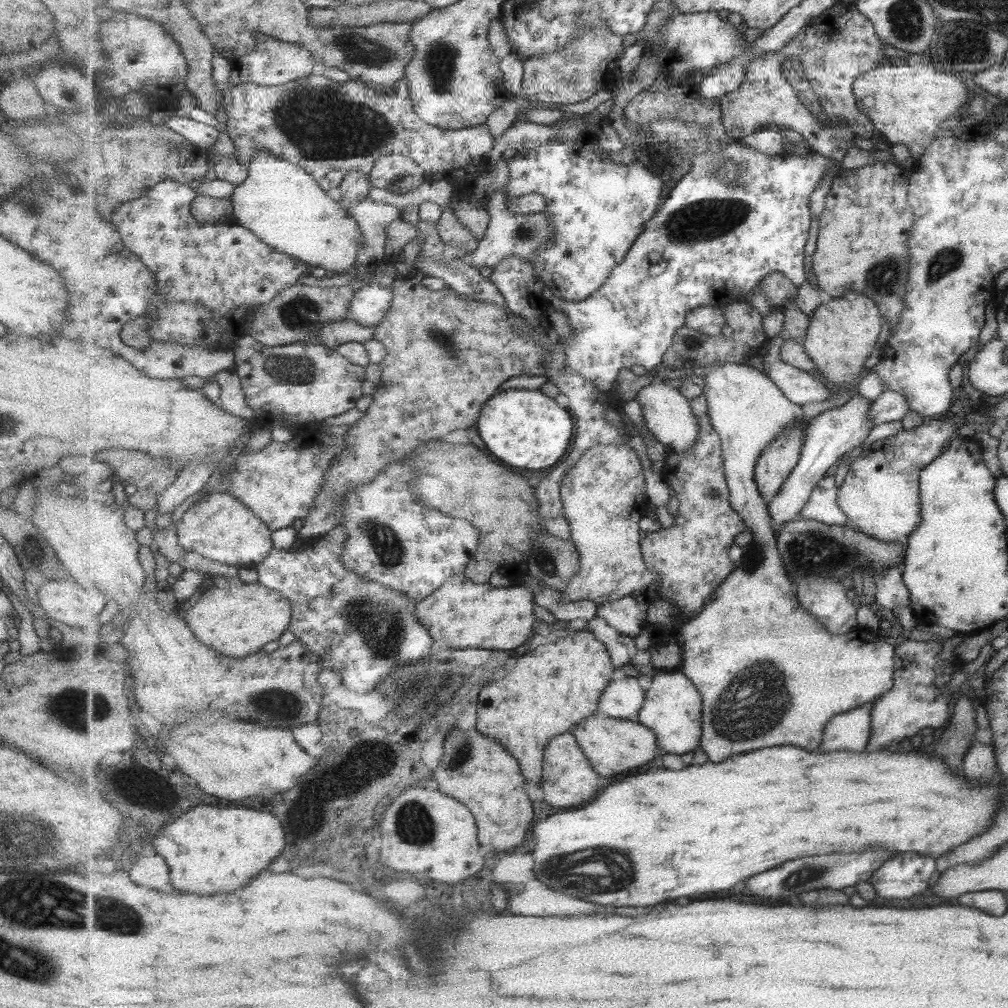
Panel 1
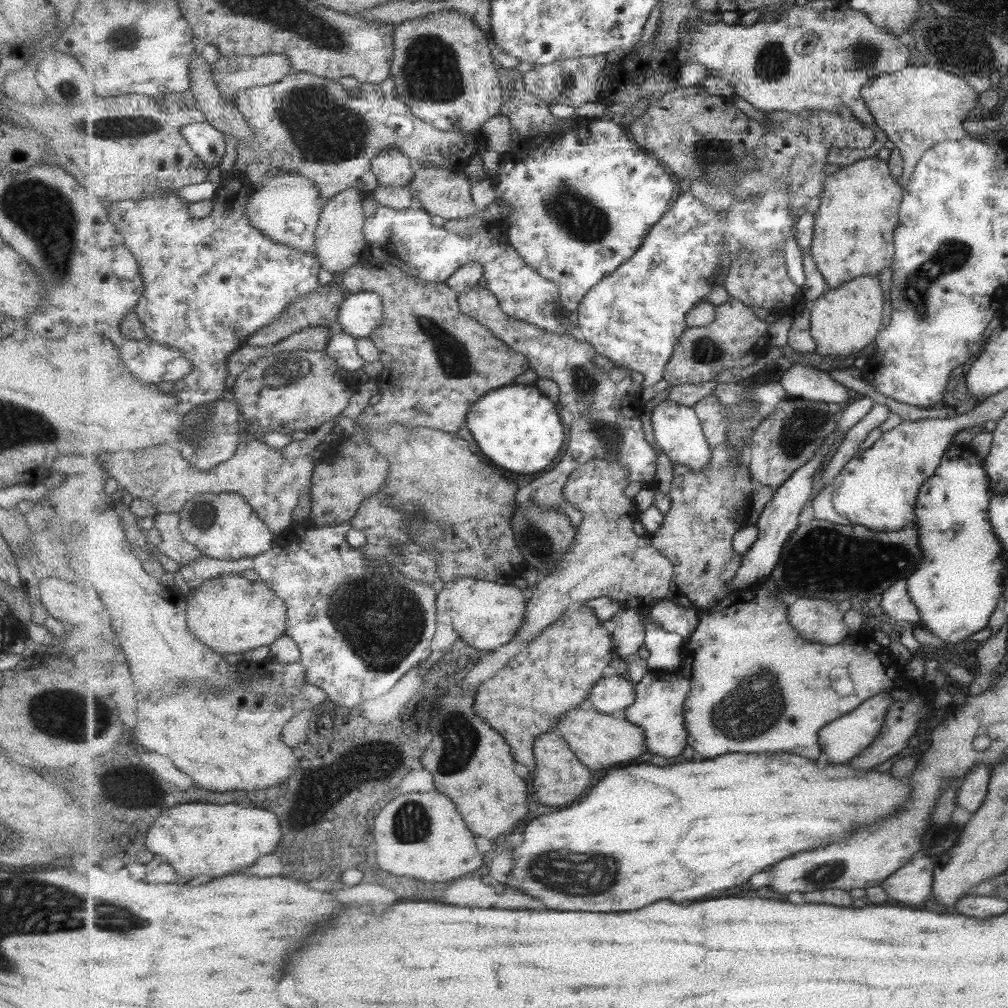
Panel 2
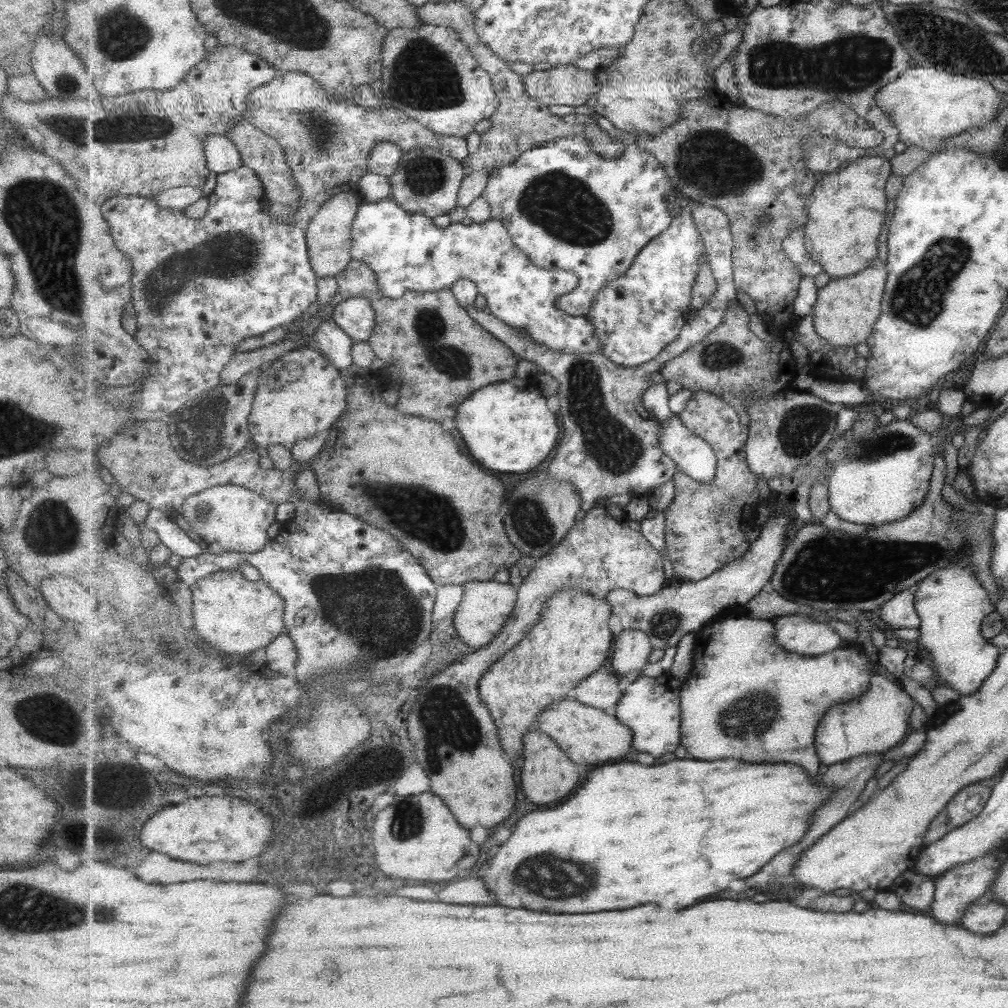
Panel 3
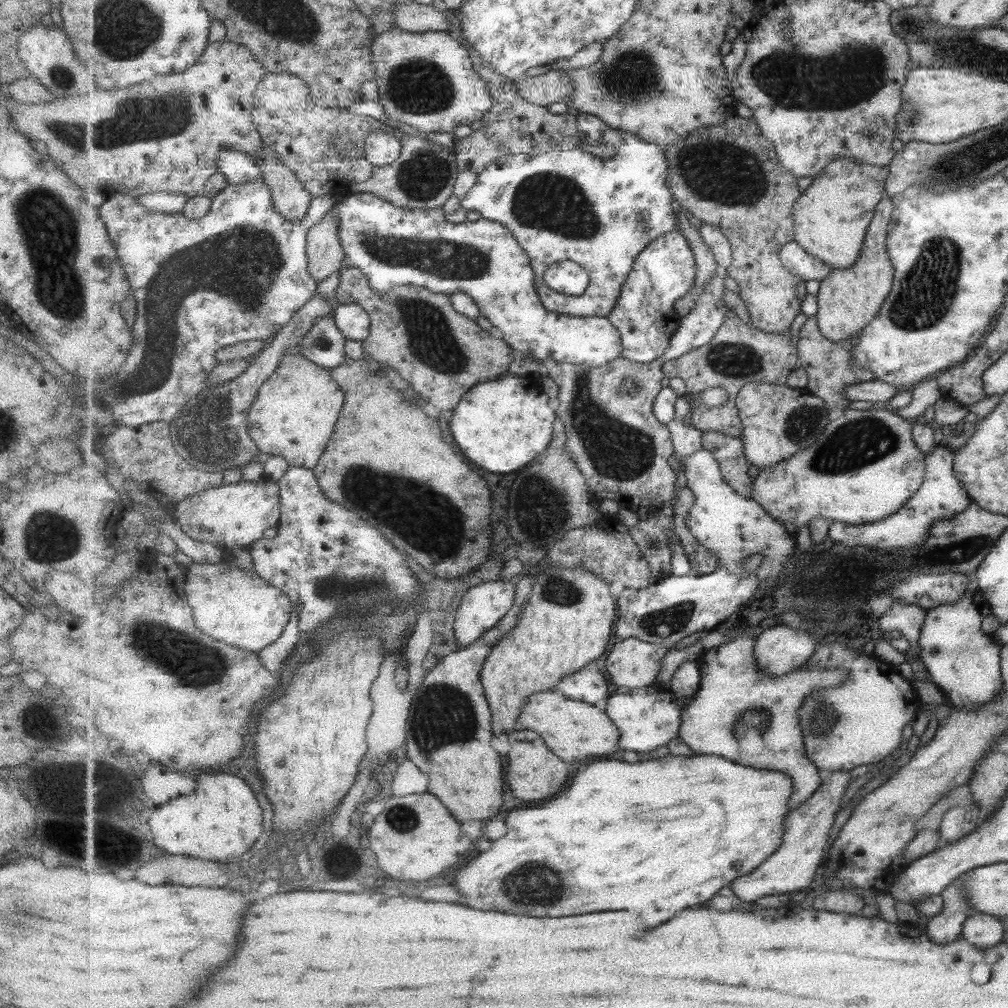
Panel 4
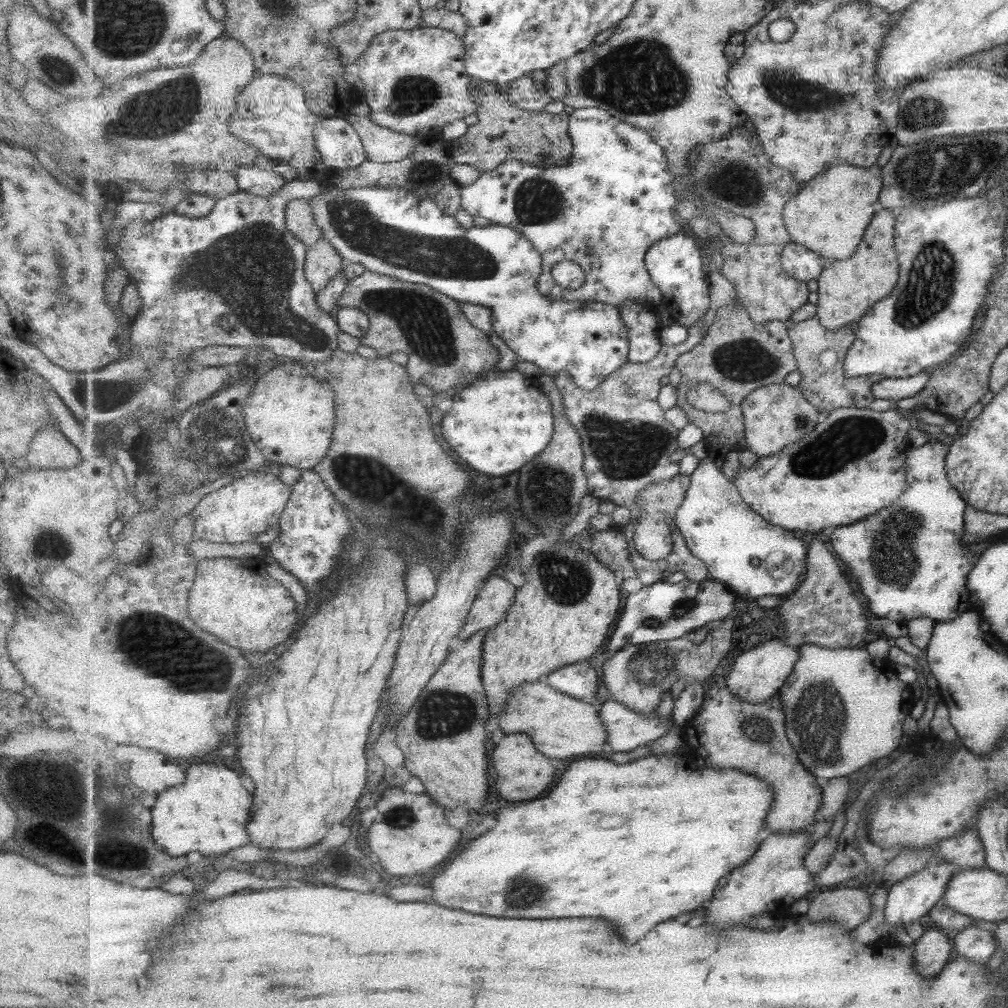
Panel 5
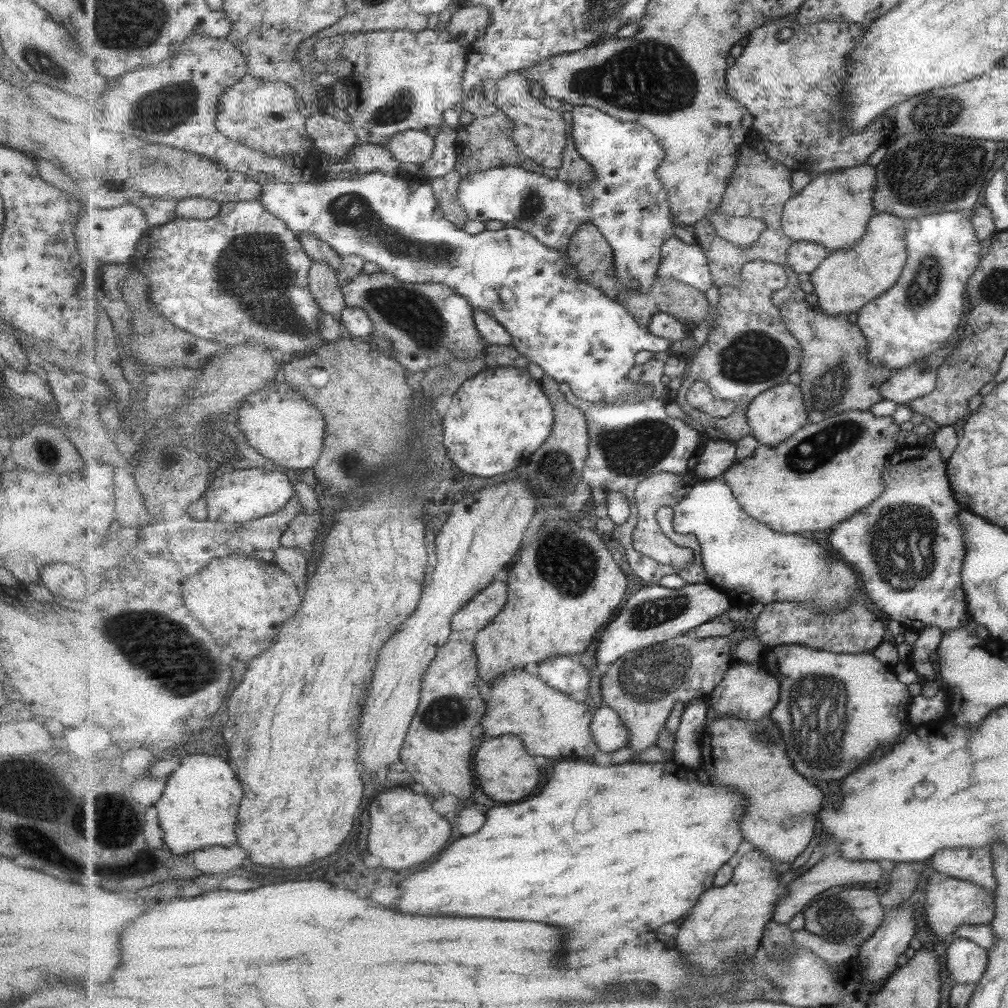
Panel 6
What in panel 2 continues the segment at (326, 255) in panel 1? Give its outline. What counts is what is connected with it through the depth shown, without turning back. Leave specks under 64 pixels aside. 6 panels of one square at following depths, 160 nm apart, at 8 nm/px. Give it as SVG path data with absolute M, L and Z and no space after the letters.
M287 169L277 171L264 183L254 185L255 192L246 204L251 224L279 244L288 244L301 252L317 255L316 232L323 212L323 208L317 206L322 199L319 188L313 186L312 180Z

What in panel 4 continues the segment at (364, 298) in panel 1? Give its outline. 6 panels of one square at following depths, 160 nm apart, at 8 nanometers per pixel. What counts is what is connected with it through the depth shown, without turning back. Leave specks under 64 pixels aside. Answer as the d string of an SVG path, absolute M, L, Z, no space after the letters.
M336 304L332 316L348 340L363 342L372 334L372 318L360 304Z

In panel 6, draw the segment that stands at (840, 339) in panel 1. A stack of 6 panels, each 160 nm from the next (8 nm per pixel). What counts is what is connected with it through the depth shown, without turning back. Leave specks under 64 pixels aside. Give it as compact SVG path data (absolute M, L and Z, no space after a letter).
M887 212L877 213L859 244L847 250L831 252L820 268L810 275L822 311L829 316L848 315L851 312L858 314L866 304L885 294L896 283L907 263L907 245L903 234L903 220Z

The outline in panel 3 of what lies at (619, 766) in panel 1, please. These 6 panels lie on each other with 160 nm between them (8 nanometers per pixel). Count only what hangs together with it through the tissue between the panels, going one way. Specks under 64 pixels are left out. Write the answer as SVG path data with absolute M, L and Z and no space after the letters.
M565 700L561 704L553 704L553 708L549 708L549 712L545 712L540 716L541 724L537 724L536 728L541 726L541 730L549 736L553 736L557 740L557 744L561 744L561 748L565 748L565 752L569 752L569 756L573 756L573 760L577 760L577 764L599 764L599 762L613 762L613 760L621 760L623 756L627 756L629 752L634 752L633 738L634 732L629 725L623 724L613 712L606 712L601 708L585 708L581 702L577 700Z

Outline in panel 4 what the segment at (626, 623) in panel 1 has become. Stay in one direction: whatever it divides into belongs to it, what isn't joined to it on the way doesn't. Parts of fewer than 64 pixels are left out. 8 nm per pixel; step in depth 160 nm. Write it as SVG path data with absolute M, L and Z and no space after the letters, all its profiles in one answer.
M637 638L618 640L605 661L612 684L617 685L620 691L651 686L656 682L655 676L661 670L661 659L667 651L667 648L658 644Z

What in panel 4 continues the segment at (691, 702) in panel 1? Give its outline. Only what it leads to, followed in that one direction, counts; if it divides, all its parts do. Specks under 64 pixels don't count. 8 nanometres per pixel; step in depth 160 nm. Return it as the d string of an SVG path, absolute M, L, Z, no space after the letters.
M655 686L634 688L627 691L619 690L607 700L605 711L621 729L622 738L619 741L621 750L653 752L661 746L667 746L671 740L675 740L681 735L683 706L673 698L663 700L661 691L657 692Z

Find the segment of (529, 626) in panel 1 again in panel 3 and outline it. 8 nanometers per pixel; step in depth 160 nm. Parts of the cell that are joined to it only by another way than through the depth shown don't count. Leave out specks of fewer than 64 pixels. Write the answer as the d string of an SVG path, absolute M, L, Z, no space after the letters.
M473 581L464 584L465 594L454 614L454 627L463 642L475 650L487 648L504 630L515 611L518 587L497 581Z

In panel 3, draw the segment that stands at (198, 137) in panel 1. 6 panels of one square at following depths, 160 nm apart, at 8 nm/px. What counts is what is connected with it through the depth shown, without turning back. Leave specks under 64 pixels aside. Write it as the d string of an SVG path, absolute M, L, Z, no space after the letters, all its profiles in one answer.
M207 136L205 151L209 170L218 175L243 166L243 157L228 136Z

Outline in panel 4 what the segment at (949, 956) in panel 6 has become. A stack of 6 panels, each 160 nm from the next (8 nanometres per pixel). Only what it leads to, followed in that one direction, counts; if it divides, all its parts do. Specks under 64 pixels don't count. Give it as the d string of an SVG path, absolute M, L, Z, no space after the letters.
M976 912L964 920L962 939L977 944L977 948L986 949L1001 942L1003 920L996 916Z

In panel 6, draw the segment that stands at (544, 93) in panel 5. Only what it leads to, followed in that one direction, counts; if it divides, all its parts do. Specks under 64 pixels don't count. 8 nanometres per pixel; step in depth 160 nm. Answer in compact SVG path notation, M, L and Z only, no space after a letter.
M511 72L501 80L484 80L481 85L484 96L509 115L514 126L511 140L519 145L520 153L542 167L561 168L567 150L567 121L563 119L561 109L547 108L540 97L531 94L529 81L525 75Z

